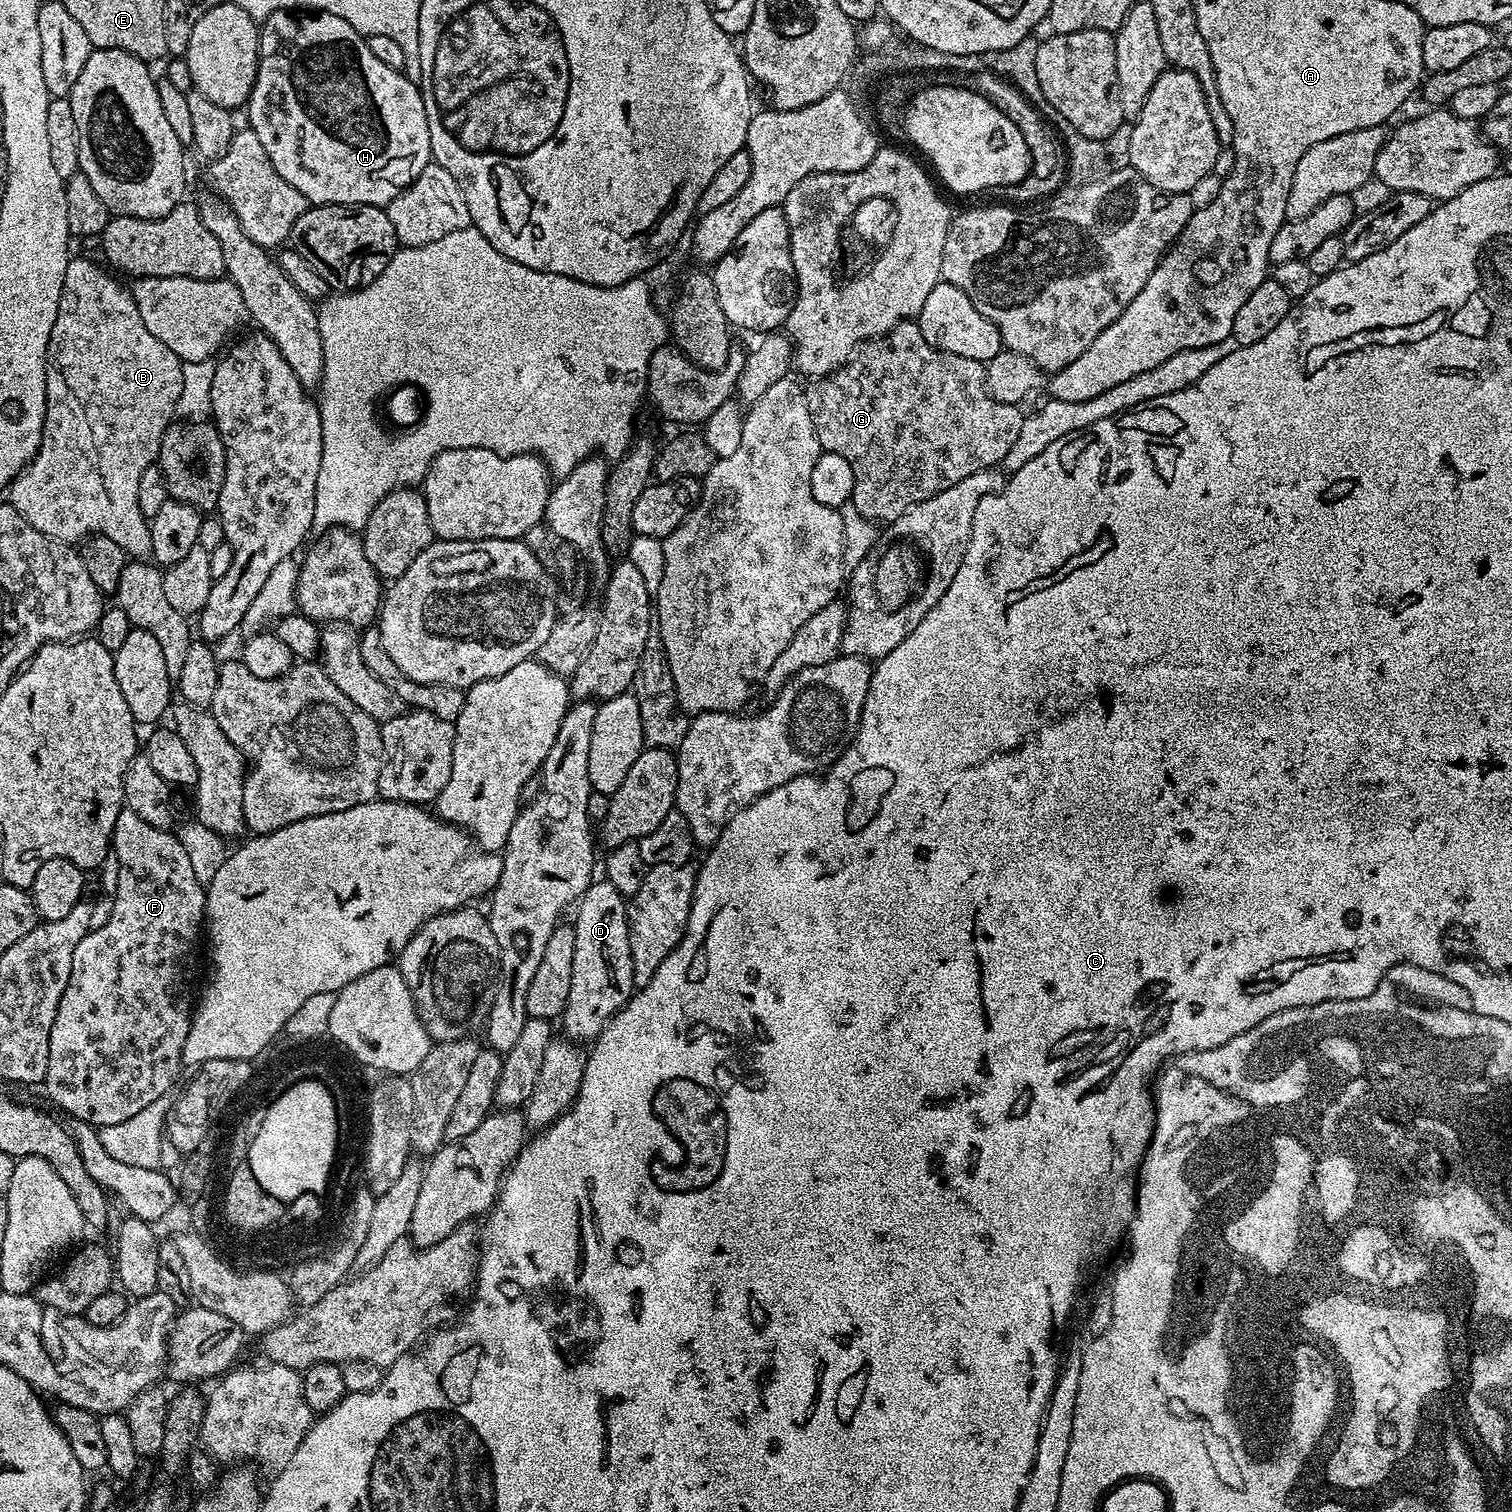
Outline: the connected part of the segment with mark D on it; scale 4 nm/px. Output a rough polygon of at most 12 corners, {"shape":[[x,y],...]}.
{"shape":[[625,897],[575,908],[563,1035],[592,1042],[634,991]]}

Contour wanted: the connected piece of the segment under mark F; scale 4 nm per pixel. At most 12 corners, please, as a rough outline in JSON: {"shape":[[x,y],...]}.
{"shape":[[124,808],[43,1091],[126,1122],[177,1087],[205,885]]}

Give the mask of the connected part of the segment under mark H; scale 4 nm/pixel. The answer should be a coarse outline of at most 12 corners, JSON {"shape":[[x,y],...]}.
{"shape":[[270,14],[246,105],[318,204],[432,160],[417,81],[338,14]]}

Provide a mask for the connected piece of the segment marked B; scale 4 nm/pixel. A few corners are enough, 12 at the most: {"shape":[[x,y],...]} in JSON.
{"shape":[[69,259],[34,458],[34,530],[152,551],[138,481],[184,364]]}

